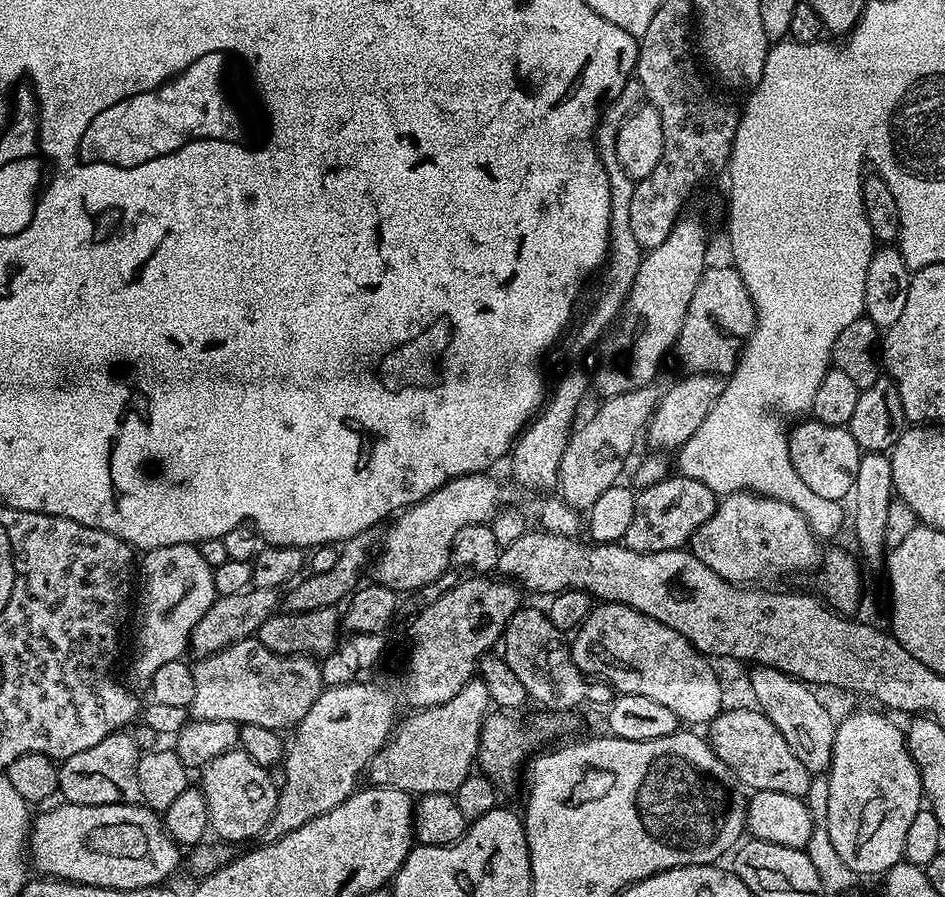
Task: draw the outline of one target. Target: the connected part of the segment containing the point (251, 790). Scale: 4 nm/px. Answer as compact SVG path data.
M242 750L226 751L199 769L198 787L206 798L208 822L221 841L252 840L263 833L278 799L278 784L272 781L272 775L269 769L258 766L258 762Z

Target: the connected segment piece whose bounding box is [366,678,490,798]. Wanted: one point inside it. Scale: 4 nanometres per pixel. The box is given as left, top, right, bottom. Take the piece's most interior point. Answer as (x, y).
(432, 752)

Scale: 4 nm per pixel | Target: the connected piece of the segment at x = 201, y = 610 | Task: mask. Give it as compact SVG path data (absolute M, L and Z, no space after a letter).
M175 544L174 546L162 546L149 552L144 552L144 565L138 568L138 596L140 592L140 625L136 628L136 661L132 664L132 676L140 683L140 686L148 685L154 678L154 670L159 670L165 662L174 662L181 659L189 651L189 640L195 624L202 618L211 604L216 600L216 587L214 586L214 569L202 558L199 547L196 544Z

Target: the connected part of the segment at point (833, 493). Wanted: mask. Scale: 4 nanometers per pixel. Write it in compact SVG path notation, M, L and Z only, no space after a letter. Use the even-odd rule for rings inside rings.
M804 418L788 434L790 462L798 470L798 478L818 494L818 498L847 501L853 495L858 466L862 457L858 443L848 432L847 427L839 424L823 424L815 418Z

